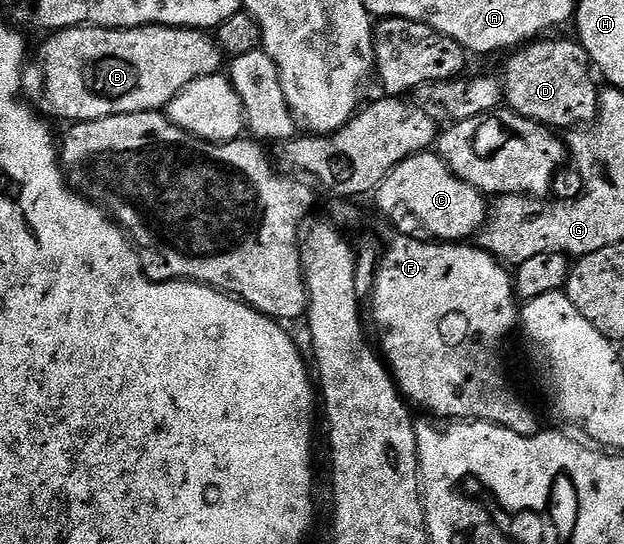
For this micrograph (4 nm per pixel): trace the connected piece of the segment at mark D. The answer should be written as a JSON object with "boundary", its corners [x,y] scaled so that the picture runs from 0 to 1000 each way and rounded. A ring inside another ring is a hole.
{"boundary":[[[870,68],[843,81],[808,119],[803,143],[811,195],[827,211],[885,237],[928,237],[946,230],[955,224],[963,173],[963,160],[947,147],[949,112],[941,92],[920,70],[883,70],[889,68]]]}

